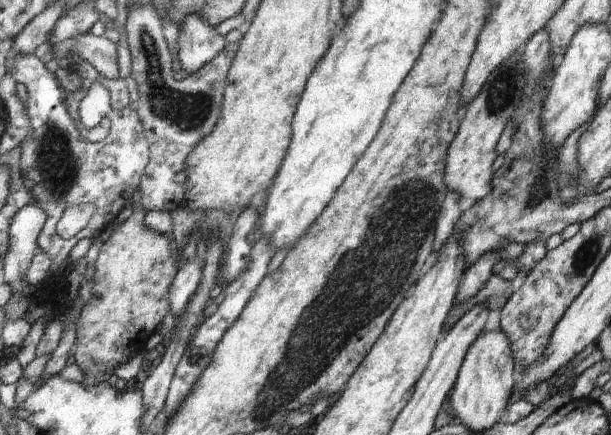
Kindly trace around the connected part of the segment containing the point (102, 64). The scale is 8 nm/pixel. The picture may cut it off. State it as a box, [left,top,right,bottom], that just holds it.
[51,32,120,80]

